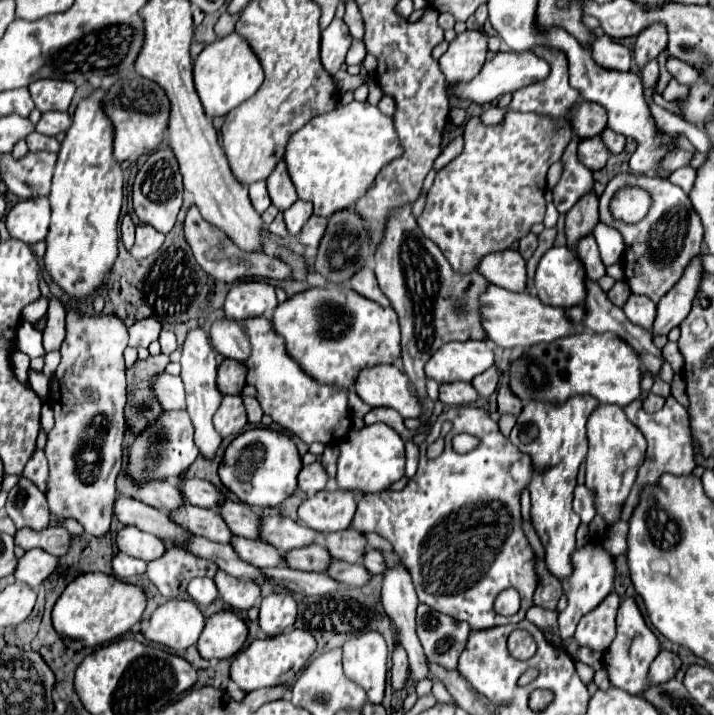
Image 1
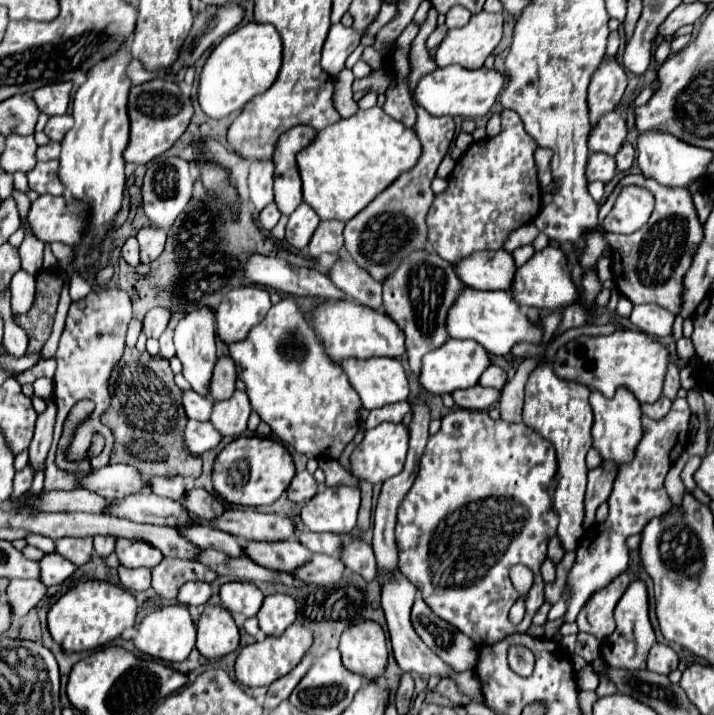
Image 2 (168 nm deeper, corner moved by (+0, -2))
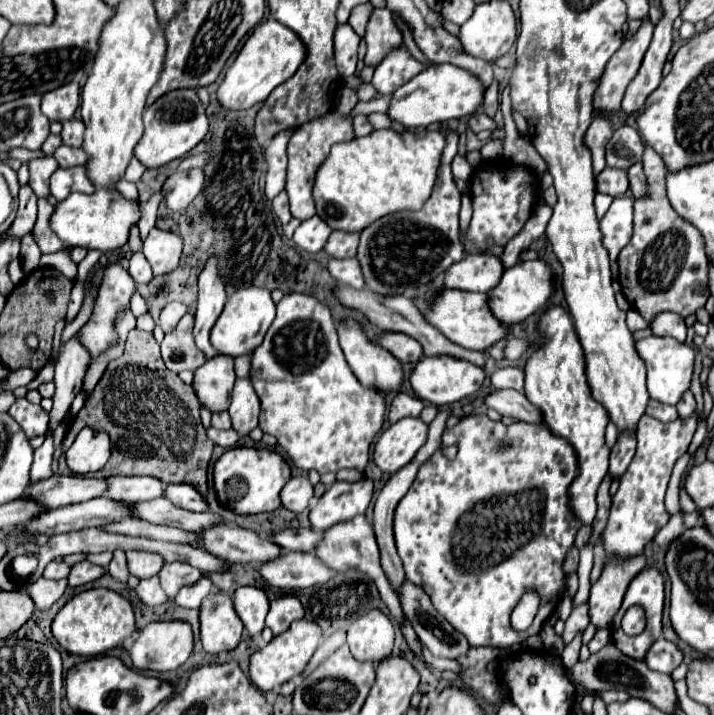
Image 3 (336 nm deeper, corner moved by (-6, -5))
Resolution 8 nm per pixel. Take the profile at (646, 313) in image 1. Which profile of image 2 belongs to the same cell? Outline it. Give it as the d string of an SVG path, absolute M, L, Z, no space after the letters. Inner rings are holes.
M646 304L646 306L634 306L632 314L630 314L630 322L634 328L638 328L640 332L646 332L654 338L662 338L662 336L670 336L672 324L674 324L674 314L670 314L668 310L654 306L654 304Z

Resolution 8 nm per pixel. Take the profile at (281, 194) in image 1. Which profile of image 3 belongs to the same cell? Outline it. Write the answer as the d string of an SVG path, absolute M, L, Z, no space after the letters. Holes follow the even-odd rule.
M332 111L332 113L326 113L322 117L316 117L316 119L312 119L306 125L296 129L296 133L292 135L290 145L288 145L288 179L286 179L290 209L292 209L292 215L296 219L304 221L304 219L316 215L316 205L312 201L312 181L316 177L316 169L328 157L330 147L334 143L350 141L354 137L356 135L354 135L354 127L352 127L352 117L344 115L340 111Z

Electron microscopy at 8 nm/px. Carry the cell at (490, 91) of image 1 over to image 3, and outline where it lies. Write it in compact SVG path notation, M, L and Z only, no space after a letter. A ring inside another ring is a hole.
M444 63L444 65L432 65L432 69L422 71L406 85L396 89L392 93L392 101L386 115L404 127L428 127L430 123L436 121L450 121L456 117L474 115L476 109L482 105L482 99L484 99L484 87L472 73L456 65Z

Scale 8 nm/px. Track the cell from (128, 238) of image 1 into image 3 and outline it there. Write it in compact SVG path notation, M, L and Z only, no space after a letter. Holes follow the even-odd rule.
M134 253L134 255L132 255L128 271L130 271L132 279L134 279L138 285L150 283L150 279L154 277L154 275L152 275L152 269L150 269L150 263L146 261L144 253Z

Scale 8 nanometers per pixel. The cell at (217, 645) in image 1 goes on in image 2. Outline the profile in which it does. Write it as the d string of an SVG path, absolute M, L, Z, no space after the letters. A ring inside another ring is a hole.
M206 606L198 622L196 648L204 658L216 660L234 652L240 644L240 630L232 614L222 606Z

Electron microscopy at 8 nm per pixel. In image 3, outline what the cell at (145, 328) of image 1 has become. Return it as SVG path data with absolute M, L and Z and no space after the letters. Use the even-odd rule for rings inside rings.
M178 301L168 303L168 305L162 309L158 323L160 323L162 329L168 333L168 331L172 331L172 329L178 325L178 321L186 315L186 311L188 311L188 307L186 307L184 303L178 303Z

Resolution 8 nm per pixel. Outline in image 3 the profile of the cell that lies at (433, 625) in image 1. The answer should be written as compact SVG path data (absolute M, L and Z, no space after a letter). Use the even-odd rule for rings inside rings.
M404 581L404 585L400 585L400 589L396 589L396 595L402 603L402 611L406 615L406 619L410 621L412 629L416 631L418 639L432 651L434 657L448 657L448 659L458 659L460 655L464 655L470 645L468 641L432 607L430 597L424 593L424 589L420 589L418 585L414 585L412 581Z

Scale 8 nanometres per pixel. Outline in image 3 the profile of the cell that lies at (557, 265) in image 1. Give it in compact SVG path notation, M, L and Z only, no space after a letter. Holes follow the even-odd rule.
M536 259L536 261L516 263L514 267L506 269L496 289L492 289L488 301L498 321L504 321L504 325L516 325L526 317L530 317L532 313L536 313L540 307L544 307L544 303L550 299L552 293L554 293L554 281L552 281L550 267L544 261Z

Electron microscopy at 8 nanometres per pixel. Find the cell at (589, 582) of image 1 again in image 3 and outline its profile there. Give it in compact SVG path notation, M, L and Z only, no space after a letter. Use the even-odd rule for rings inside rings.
M644 415L638 425L638 449L628 465L626 473L620 479L618 493L612 497L612 509L608 525L604 529L604 547L606 561L614 555L620 559L634 557L642 553L644 545L654 539L654 535L668 523L670 515L664 509L664 493L672 475L672 467L682 457L692 441L696 431L696 415L688 419L676 419L672 423L662 423L654 417Z

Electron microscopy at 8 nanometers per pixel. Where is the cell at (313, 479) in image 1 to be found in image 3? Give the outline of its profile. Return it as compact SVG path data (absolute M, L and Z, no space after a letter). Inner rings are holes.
M294 477L284 485L284 489L280 493L282 507L288 511L302 513L308 507L312 493L314 493L314 487L308 481L308 477Z

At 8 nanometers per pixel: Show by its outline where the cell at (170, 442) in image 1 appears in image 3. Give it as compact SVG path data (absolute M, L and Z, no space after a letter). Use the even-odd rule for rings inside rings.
M208 429L208 437L220 445L220 447L234 447L238 441L240 441L240 435L234 431L234 429L228 429L228 431L220 431L220 429Z

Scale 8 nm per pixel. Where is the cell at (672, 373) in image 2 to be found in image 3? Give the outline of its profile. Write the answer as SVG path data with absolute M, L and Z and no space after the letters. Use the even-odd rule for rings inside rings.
M688 391L688 393L682 397L682 401L676 405L676 409L678 409L678 413L680 413L682 419L694 415L694 413L696 413L696 401L694 401L694 395Z

